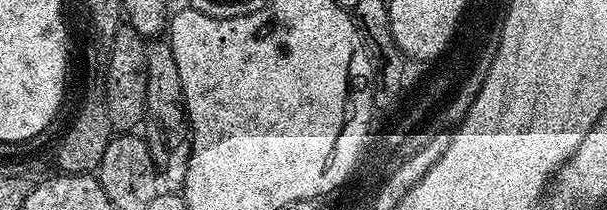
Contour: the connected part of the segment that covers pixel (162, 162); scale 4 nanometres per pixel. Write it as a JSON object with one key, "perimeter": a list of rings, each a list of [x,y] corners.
{"perimeter":[[[155,37],[146,42],[146,113],[143,122],[143,138],[153,157],[157,191],[181,193],[188,171],[191,153],[190,124],[187,122],[184,93],[177,61],[168,40]]]}

